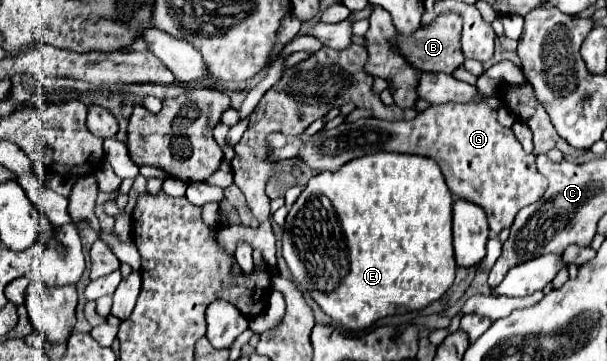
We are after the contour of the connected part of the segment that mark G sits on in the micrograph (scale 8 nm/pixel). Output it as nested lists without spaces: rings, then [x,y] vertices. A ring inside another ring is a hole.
[[[447,102],[447,104],[439,104],[439,106],[429,106],[427,110],[421,110],[413,120],[389,122],[389,120],[379,120],[379,118],[361,118],[353,124],[341,124],[333,130],[325,130],[325,132],[311,136],[299,150],[299,156],[301,156],[303,164],[321,172],[321,170],[341,168],[341,164],[345,164],[347,160],[353,160],[353,158],[359,158],[365,154],[373,154],[373,152],[381,152],[381,150],[419,154],[419,156],[433,158],[439,164],[451,194],[455,198],[463,198],[463,200],[471,200],[471,202],[479,204],[487,212],[489,228],[495,234],[499,234],[505,228],[511,228],[517,212],[521,208],[533,204],[535,200],[539,200],[547,188],[547,178],[535,168],[535,156],[527,154],[523,150],[523,146],[515,138],[513,130],[505,128],[497,122],[497,112],[493,108],[485,108],[483,104],[473,104],[473,102],[471,104]]]

